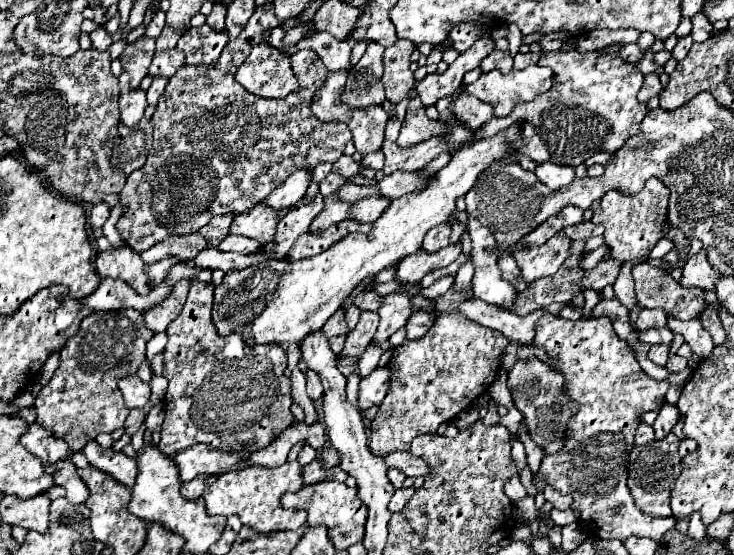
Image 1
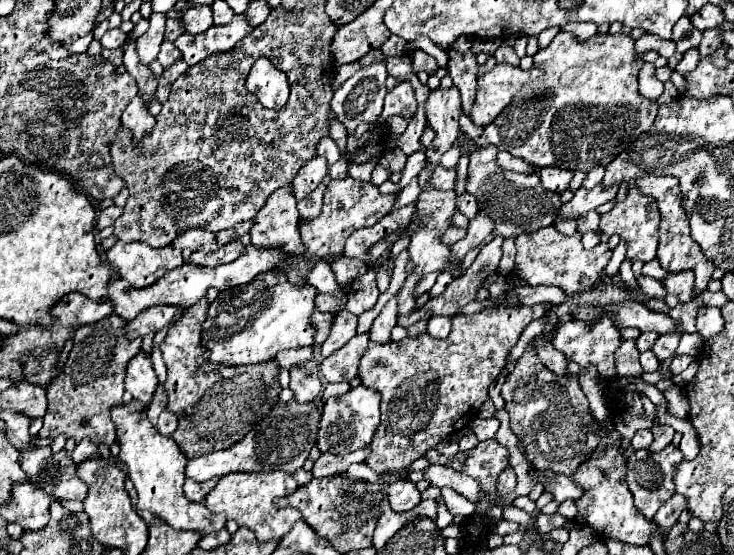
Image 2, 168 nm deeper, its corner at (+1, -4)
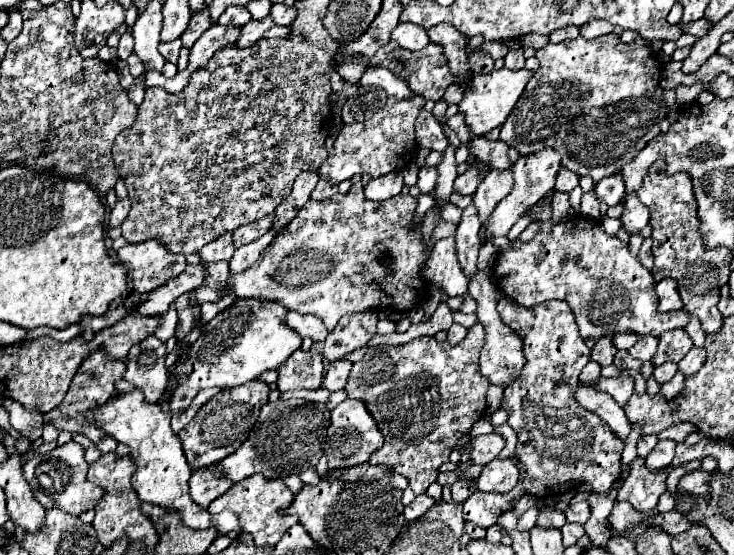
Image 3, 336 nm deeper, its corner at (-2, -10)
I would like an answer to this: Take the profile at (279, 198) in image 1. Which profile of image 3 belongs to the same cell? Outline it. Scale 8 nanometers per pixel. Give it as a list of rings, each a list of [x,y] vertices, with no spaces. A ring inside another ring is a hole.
[[[414,95],[404,101],[390,97],[388,103],[370,121],[344,125],[336,137],[332,153],[318,169],[320,179],[326,179],[328,183],[336,185],[344,179],[352,179],[358,173],[380,177],[390,171],[406,167],[416,153],[414,119],[422,107],[424,107],[424,99],[420,95]]]

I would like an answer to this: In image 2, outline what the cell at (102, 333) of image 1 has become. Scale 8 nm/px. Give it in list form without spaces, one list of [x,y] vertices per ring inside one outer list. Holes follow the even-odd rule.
[[[111,315],[75,331],[67,363],[61,375],[47,387],[49,403],[39,437],[57,437],[63,433],[75,441],[89,437],[95,445],[101,441],[107,445],[117,441],[115,425],[111,421],[111,407],[123,403],[125,367],[129,359],[141,351],[141,339],[127,339],[123,325],[125,321],[119,315]]]

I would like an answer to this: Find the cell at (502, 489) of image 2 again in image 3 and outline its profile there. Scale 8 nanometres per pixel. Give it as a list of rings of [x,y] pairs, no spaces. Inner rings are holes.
[[[494,459],[484,467],[478,479],[478,489],[490,493],[508,493],[514,489],[516,483],[518,483],[516,463],[510,459]]]

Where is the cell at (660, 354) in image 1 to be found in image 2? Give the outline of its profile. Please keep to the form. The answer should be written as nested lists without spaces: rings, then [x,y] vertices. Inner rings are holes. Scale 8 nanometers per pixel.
[[[665,333],[665,335],[659,335],[659,339],[653,343],[651,351],[657,355],[659,361],[665,361],[665,359],[669,359],[669,357],[675,355],[679,341],[681,341],[681,335],[677,335],[677,333]]]

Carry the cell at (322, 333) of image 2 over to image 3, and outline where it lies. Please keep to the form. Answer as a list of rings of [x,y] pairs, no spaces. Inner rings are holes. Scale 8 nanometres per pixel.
[[[290,311],[286,315],[286,325],[292,327],[302,337],[310,337],[314,343],[322,343],[328,337],[328,329],[314,315],[300,315],[298,311]]]

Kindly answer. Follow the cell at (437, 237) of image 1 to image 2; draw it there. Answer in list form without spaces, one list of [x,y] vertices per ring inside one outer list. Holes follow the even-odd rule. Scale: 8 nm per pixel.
[[[451,225],[447,231],[445,231],[445,235],[443,235],[443,243],[445,245],[455,245],[459,239],[463,239],[467,235],[467,229],[459,229],[459,227],[455,227],[455,225]]]

